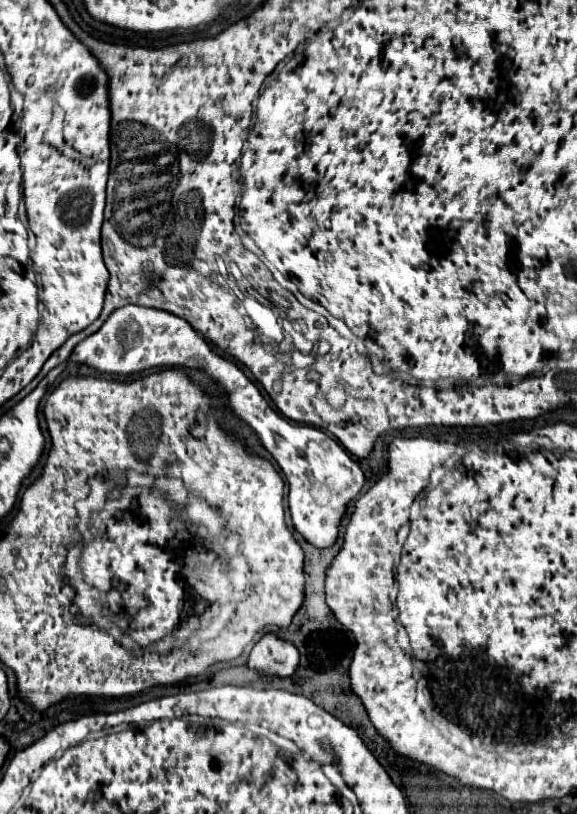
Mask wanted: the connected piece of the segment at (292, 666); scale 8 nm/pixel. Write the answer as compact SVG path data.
M266 633L252 647L248 665L268 675L290 677L298 665L298 649L276 633Z

